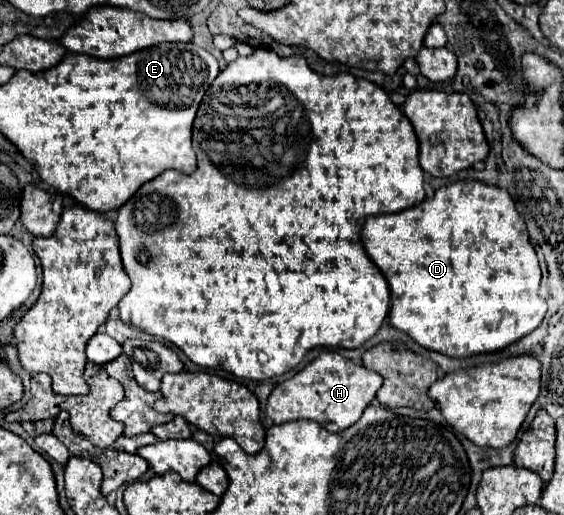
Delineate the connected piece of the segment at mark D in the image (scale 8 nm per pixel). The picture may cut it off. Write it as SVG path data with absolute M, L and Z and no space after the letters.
M464 179L458 180L447 186L440 187L432 199L424 199L420 205L410 207L406 211L400 213L392 213L392 215L370 215L364 223L362 229L362 245L368 253L368 257L374 261L374 265L382 271L382 275L388 281L390 287L390 325L406 335L410 335L418 345L430 349L430 351L438 351L446 357L456 357L456 359L464 359L464 357L472 357L478 353L494 353L494 351L502 351L508 345L520 341L522 337L526 337L528 333L532 333L544 319L546 313L546 301L540 297L538 287L540 287L540 265L538 265L538 257L534 247L530 245L528 239L528 231L526 231L526 223L524 219L518 215L516 205L512 201L512 197L508 195L506 189L500 187L492 187L486 183L480 183L477 180Z

